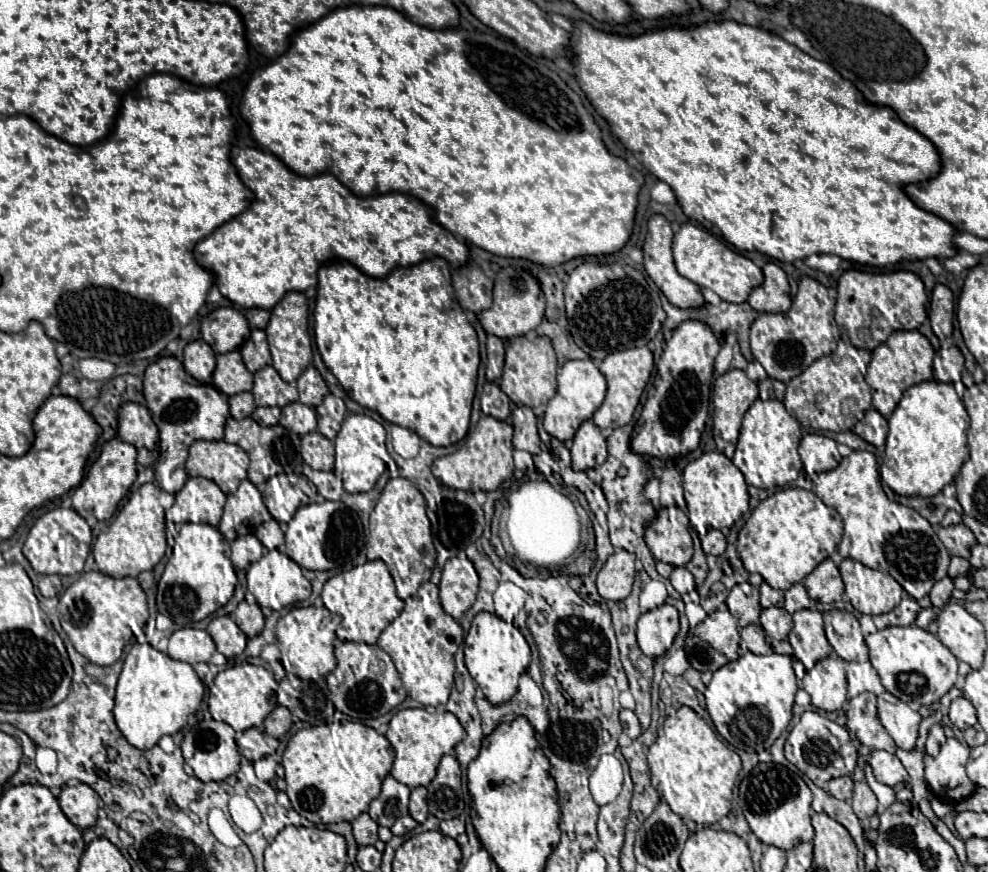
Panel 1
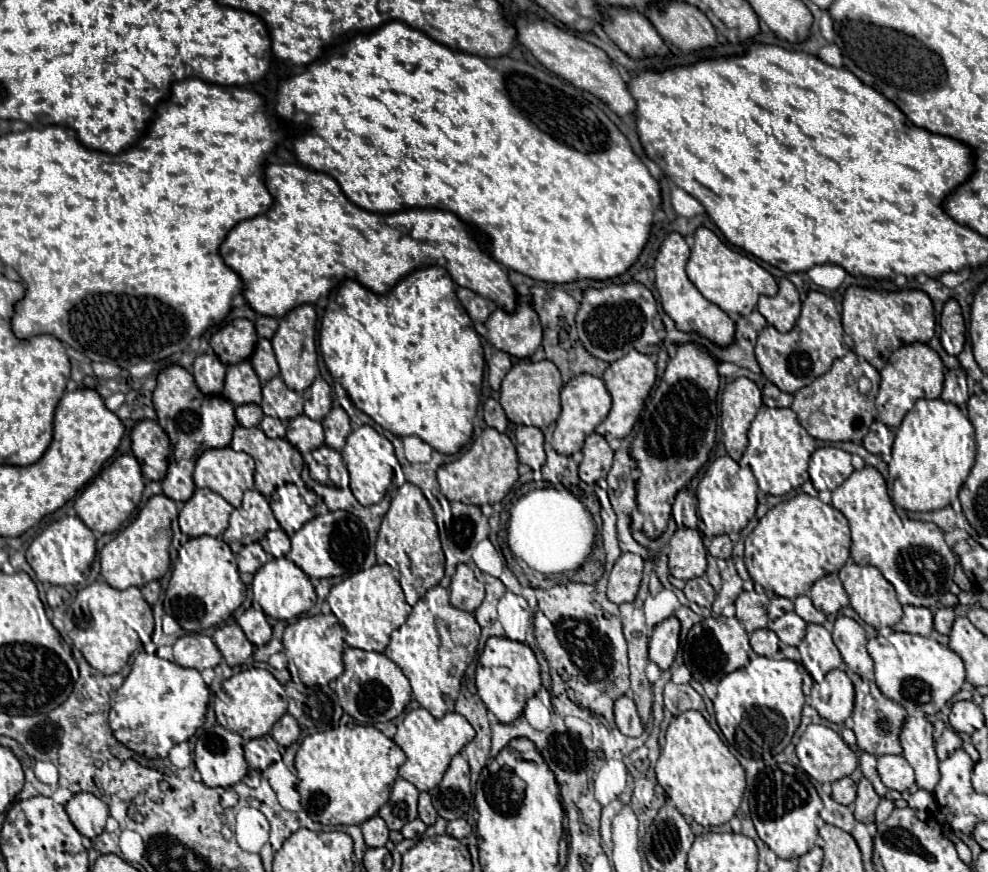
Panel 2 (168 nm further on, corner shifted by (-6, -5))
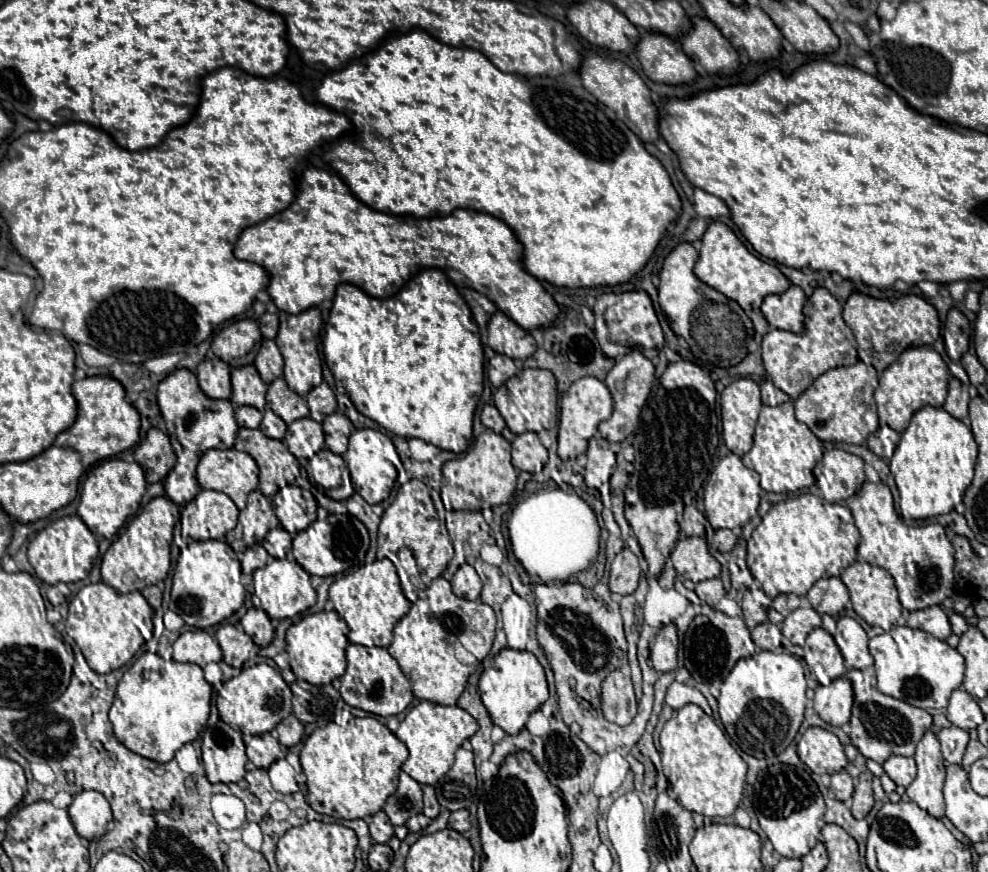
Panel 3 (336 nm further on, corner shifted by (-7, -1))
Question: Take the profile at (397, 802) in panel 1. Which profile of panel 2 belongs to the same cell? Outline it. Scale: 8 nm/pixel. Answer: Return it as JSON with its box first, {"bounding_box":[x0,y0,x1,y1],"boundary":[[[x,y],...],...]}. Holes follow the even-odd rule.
{"bounding_box":[379,779,419,831],"boundary":[[[397,779],[389,801],[381,807],[379,817],[387,823],[391,831],[401,831],[401,827],[417,817],[417,797],[419,791],[405,779]]]}

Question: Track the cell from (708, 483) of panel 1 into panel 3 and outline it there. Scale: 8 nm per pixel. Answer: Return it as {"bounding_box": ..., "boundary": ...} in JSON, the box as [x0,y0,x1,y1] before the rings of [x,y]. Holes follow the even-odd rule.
{"bounding_box":[704,453,760,529],"boundary":[[[734,453],[720,459],[716,469],[712,471],[706,487],[704,487],[704,507],[706,519],[714,529],[736,529],[746,525],[758,511],[760,505],[760,475],[756,471],[746,469],[742,459]]]}

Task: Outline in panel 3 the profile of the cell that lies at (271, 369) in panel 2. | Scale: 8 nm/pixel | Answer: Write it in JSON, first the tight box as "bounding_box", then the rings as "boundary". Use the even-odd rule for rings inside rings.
{"bounding_box":[254,339,284,383],"boundary":[[[272,339],[262,341],[262,347],[256,355],[254,365],[256,365],[260,377],[264,379],[264,383],[272,383],[276,377],[282,377],[284,361],[282,361],[282,355],[280,355],[280,351]]]}

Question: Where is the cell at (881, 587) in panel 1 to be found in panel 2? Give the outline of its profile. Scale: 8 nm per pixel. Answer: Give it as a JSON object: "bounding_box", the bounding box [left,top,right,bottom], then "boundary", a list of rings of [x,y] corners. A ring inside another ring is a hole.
{"bounding_box":[839,561,903,629],"boundary":[[[849,561],[841,571],[839,571],[839,579],[851,599],[851,607],[857,611],[857,615],[871,627],[881,629],[881,627],[893,627],[903,611],[901,611],[901,603],[897,599],[895,589],[891,587],[891,583],[881,575],[881,571],[877,567],[871,565],[857,565],[853,561]]]}

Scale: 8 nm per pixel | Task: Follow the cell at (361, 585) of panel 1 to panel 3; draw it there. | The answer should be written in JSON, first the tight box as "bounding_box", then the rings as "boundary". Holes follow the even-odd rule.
{"bounding_box":[328,559,410,647],"boundary":[[[390,559],[374,561],[352,575],[348,573],[340,577],[330,585],[328,595],[336,613],[348,623],[348,641],[364,647],[388,647],[392,643],[392,629],[396,621],[400,621],[410,609],[410,601],[402,593],[396,567],[392,567]]]}

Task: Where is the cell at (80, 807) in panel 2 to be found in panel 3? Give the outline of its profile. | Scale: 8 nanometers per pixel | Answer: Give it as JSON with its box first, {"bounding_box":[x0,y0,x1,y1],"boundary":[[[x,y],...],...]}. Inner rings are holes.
{"bounding_box":[68,791,112,841],"boundary":[[[98,791],[78,793],[68,807],[68,813],[78,835],[88,841],[100,839],[108,831],[108,823],[112,821],[110,805]]]}

